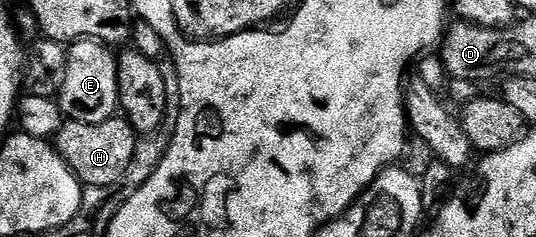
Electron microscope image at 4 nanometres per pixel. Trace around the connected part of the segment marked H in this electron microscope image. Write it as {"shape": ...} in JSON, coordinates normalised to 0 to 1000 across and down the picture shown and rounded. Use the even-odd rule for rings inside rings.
{"shape":[[[213,498],[183,523],[123,502],[106,553],[103,620],[106,646],[129,688],[131,717],[144,738],[153,781],[205,793],[211,776],[224,776],[237,734],[237,700],[244,700],[252,667],[257,586],[257,557],[231,498]]]}

